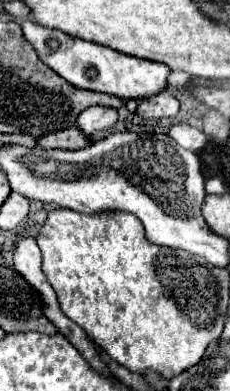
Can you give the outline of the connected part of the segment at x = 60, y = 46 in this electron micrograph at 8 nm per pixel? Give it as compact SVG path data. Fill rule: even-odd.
M24 22L24 38L34 46L38 58L50 70L54 70L58 76L62 76L66 82L70 82L76 88L140 100L140 98L158 94L166 86L168 66L164 66L160 62L148 62L148 60L142 60L136 56L120 54L112 48L96 46L94 42L86 42L82 38L68 36L60 30L44 28L36 22Z

